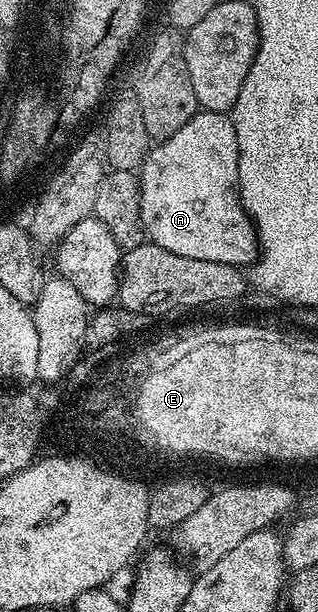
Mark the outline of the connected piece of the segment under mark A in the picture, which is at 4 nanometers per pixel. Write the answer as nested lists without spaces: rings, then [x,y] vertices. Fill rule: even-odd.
[[[198,111],[175,135],[171,135],[166,141],[154,144],[145,156],[145,161],[139,170],[139,184],[141,187],[141,225],[145,228],[145,236],[152,244],[163,247],[175,255],[187,255],[187,259],[207,259],[207,263],[227,263],[238,267],[252,266],[259,257],[257,243],[257,228],[253,226],[253,220],[247,216],[241,206],[241,197],[237,193],[237,176],[239,175],[239,143],[235,139],[235,127],[229,113],[210,113]]]

